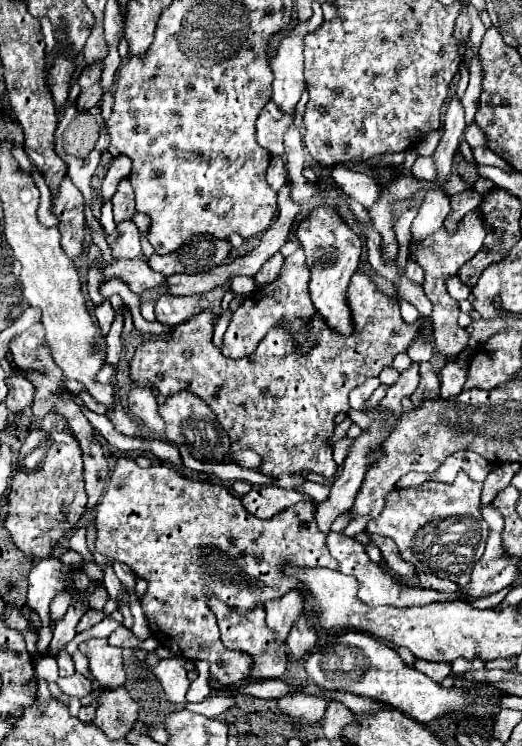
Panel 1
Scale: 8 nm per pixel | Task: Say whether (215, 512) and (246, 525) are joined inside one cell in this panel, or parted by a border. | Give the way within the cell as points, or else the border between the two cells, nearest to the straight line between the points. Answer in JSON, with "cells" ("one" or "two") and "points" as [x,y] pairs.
{"cells":"one","points":[[228,524]]}

